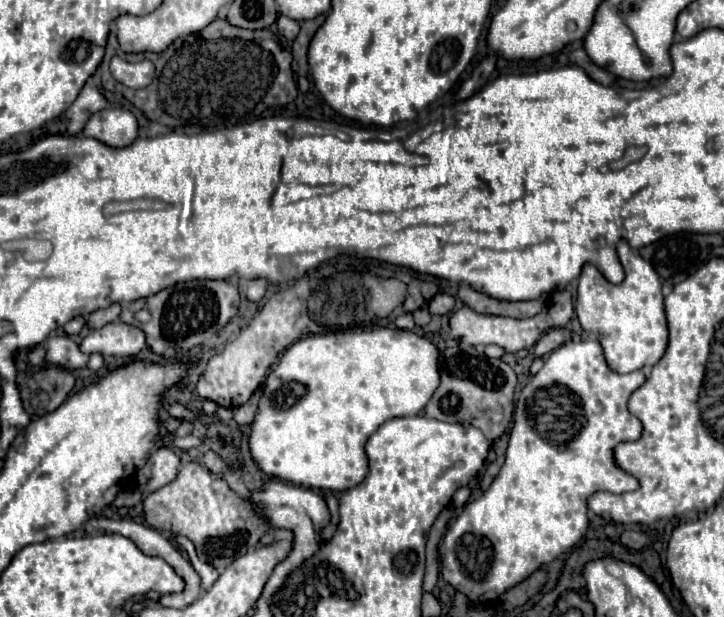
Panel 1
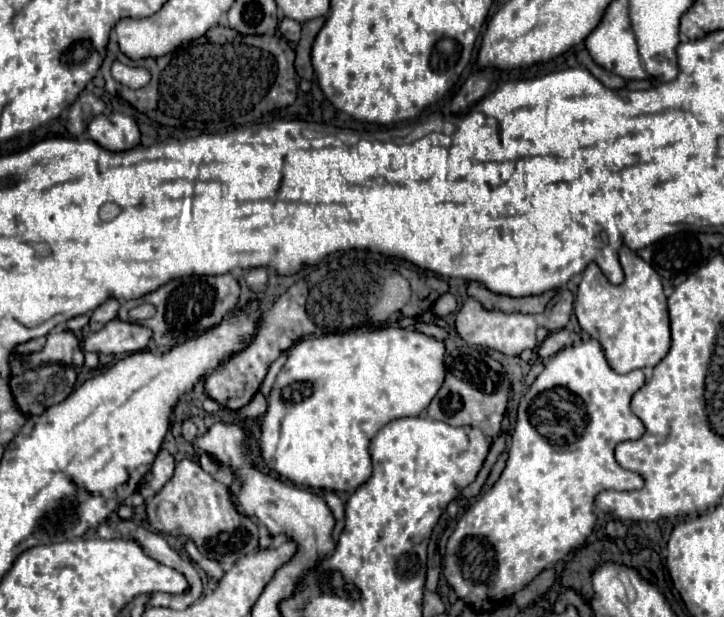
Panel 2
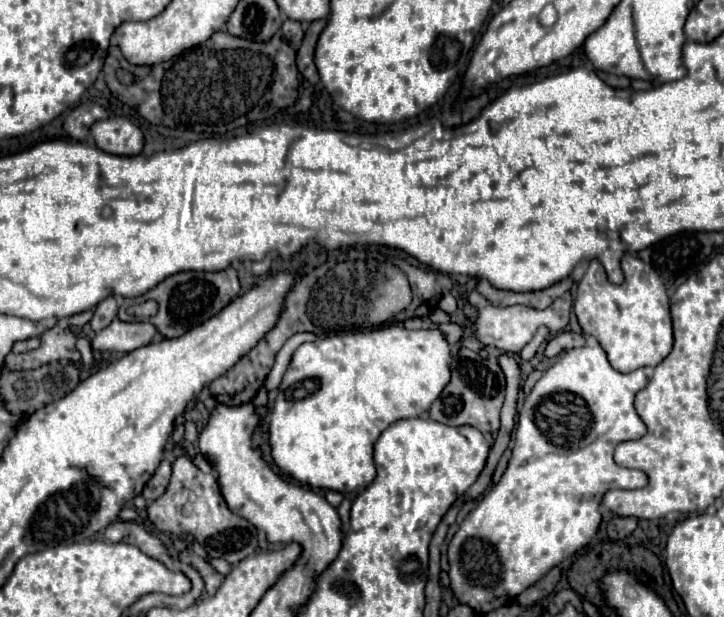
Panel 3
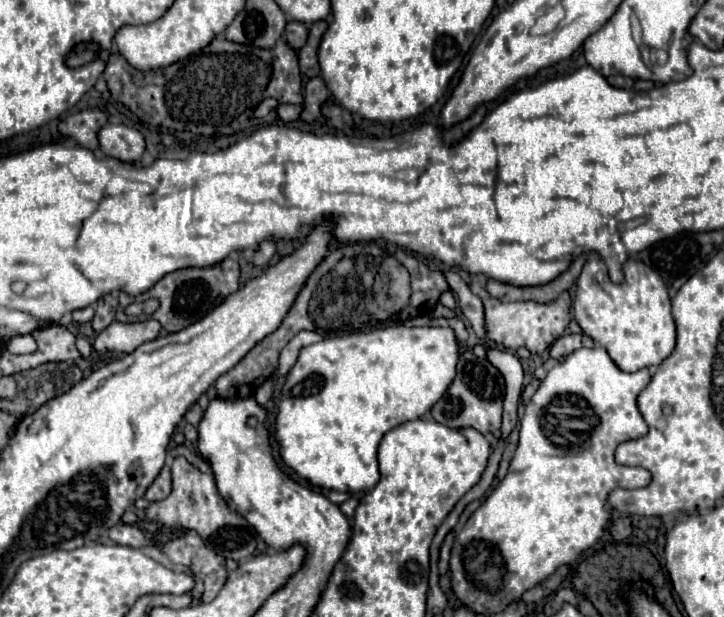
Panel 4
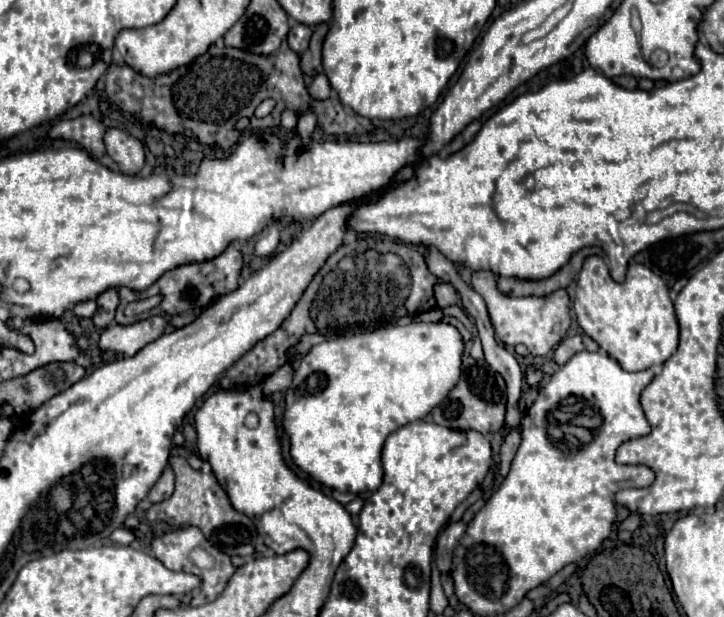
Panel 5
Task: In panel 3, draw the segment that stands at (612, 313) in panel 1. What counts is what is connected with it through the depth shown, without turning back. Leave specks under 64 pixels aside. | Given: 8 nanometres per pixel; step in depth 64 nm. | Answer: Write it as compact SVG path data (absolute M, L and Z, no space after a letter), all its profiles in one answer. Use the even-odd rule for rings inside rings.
M624 252L622 256L622 270L626 278L616 286L608 282L602 264L592 260L578 284L574 314L584 334L590 334L600 342L600 346L608 354L612 368L616 368L618 372L658 366L670 354L674 340L666 288L656 270L630 252Z

